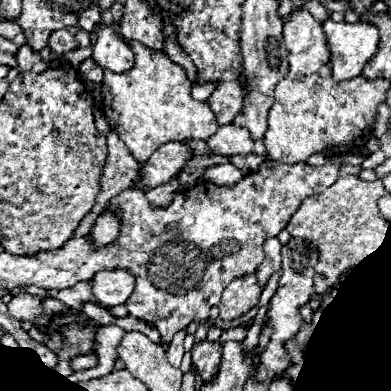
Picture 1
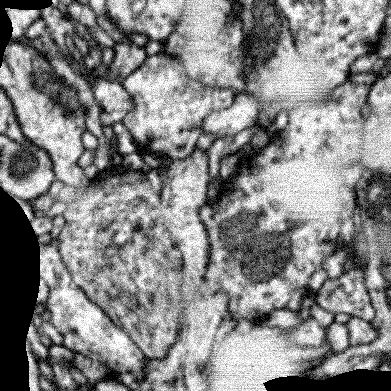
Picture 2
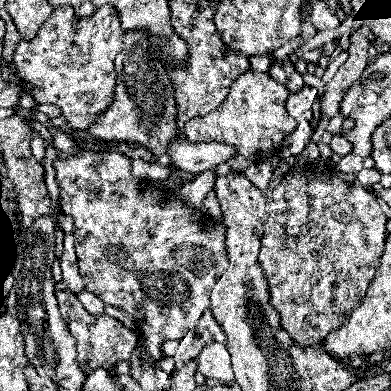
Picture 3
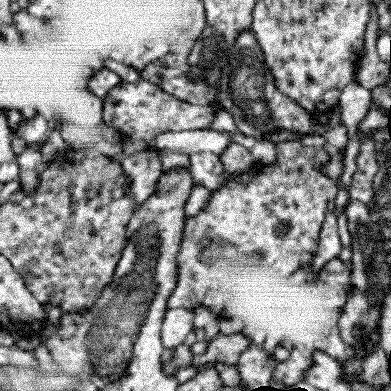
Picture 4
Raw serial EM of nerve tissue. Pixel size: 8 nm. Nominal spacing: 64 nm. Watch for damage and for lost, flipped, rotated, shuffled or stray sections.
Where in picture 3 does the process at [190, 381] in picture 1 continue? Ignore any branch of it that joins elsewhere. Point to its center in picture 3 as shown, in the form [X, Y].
[99, 390]

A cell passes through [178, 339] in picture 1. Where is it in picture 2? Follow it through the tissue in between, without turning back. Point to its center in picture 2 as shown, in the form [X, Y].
[310, 334]

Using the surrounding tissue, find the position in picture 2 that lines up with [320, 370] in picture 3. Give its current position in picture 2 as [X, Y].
[143, 376]

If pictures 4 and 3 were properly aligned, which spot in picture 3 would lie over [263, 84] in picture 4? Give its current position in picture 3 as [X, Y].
[126, 96]

